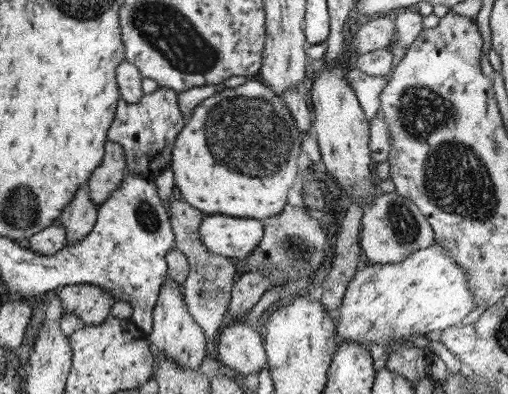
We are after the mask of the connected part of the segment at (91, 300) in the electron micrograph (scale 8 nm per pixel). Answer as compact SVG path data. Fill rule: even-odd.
M88 284L62 286L53 293L59 299L60 311L74 313L83 325L98 325L105 321L110 306L115 302L102 288Z

